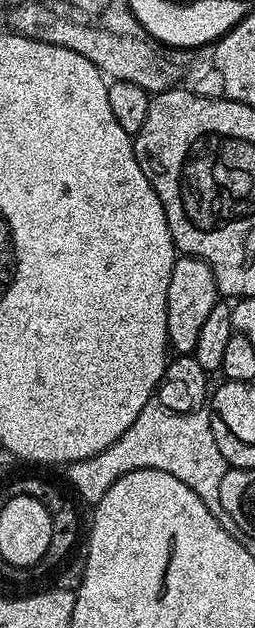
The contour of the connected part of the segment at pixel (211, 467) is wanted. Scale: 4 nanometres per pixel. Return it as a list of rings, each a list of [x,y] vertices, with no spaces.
[[[150,401],[119,441],[107,445],[107,449],[93,457],[75,461],[67,467],[67,471],[113,471],[113,475],[119,473],[119,477],[135,469],[159,469],[163,473],[171,473],[171,477],[179,477],[179,481],[190,487],[199,501],[211,509],[216,519],[226,518],[219,501],[219,484],[223,482],[227,464],[223,453],[219,453],[219,445],[215,445],[208,410],[171,412],[163,404]]]

